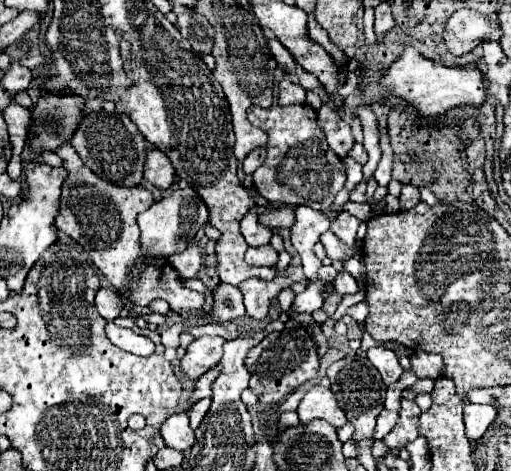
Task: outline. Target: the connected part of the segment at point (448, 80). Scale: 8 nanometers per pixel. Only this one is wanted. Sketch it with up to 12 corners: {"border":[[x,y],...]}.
{"border":[[402,42],[378,80],[420,116],[480,108],[478,68],[448,68]]}

